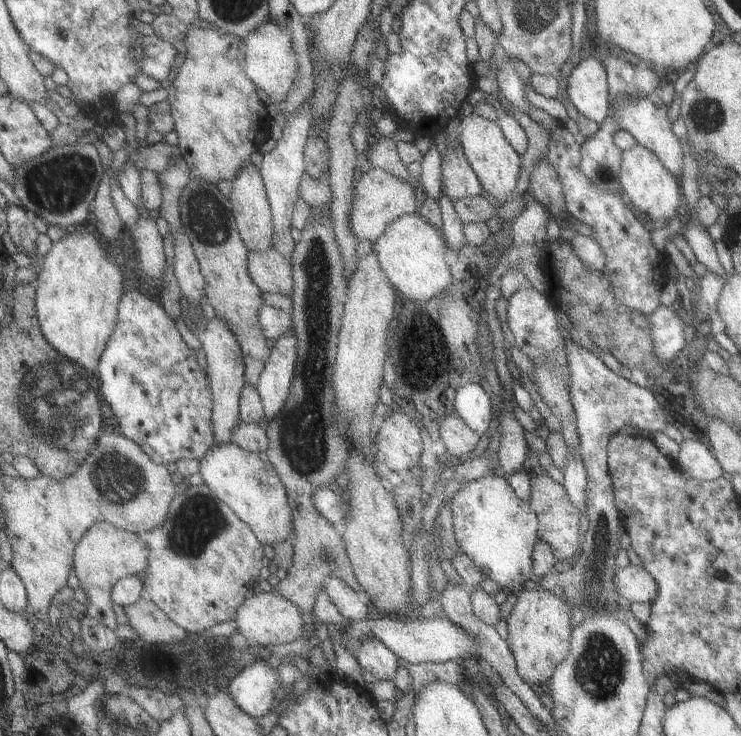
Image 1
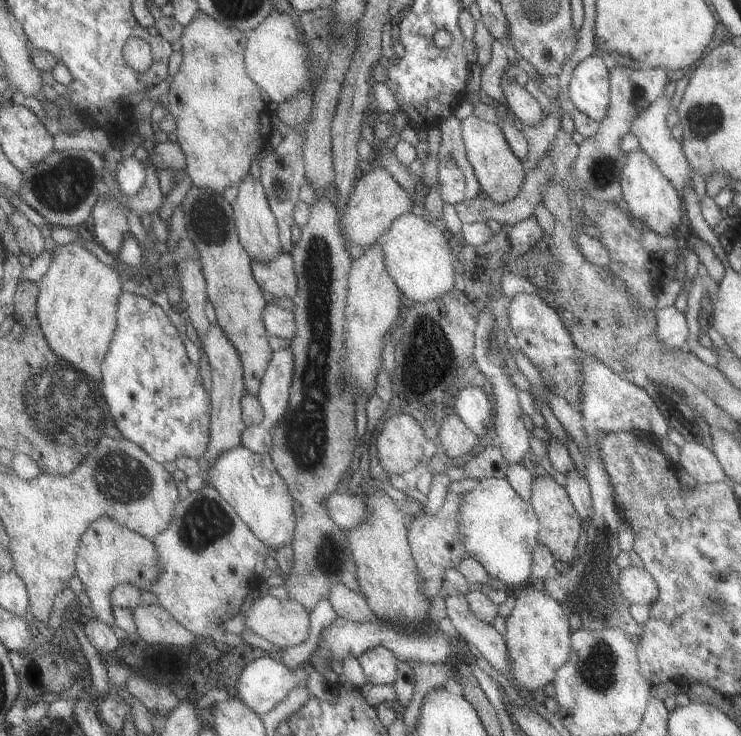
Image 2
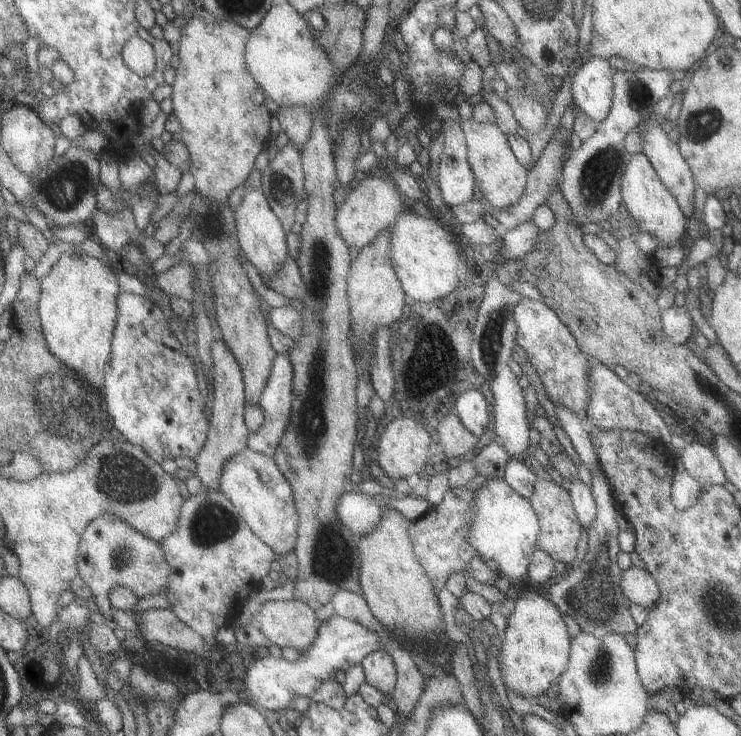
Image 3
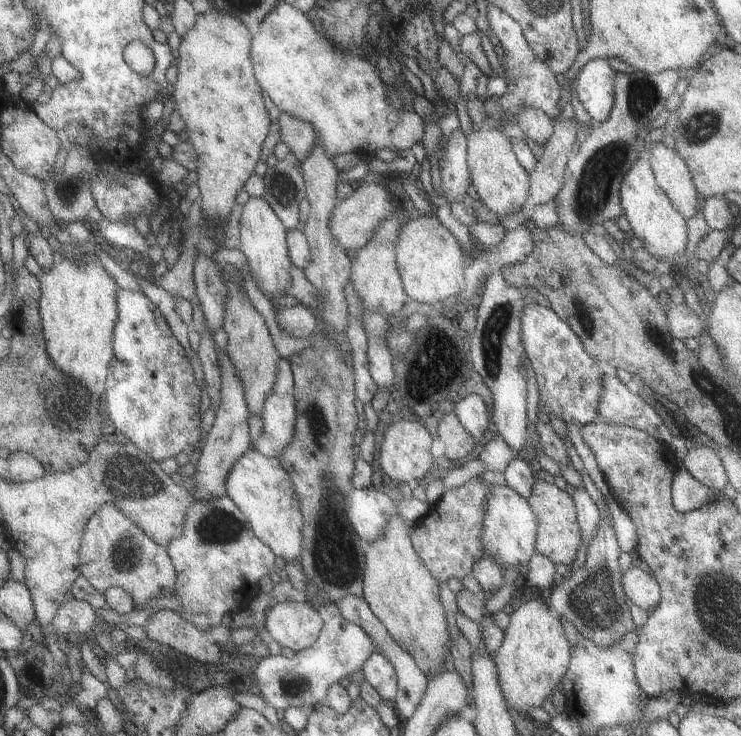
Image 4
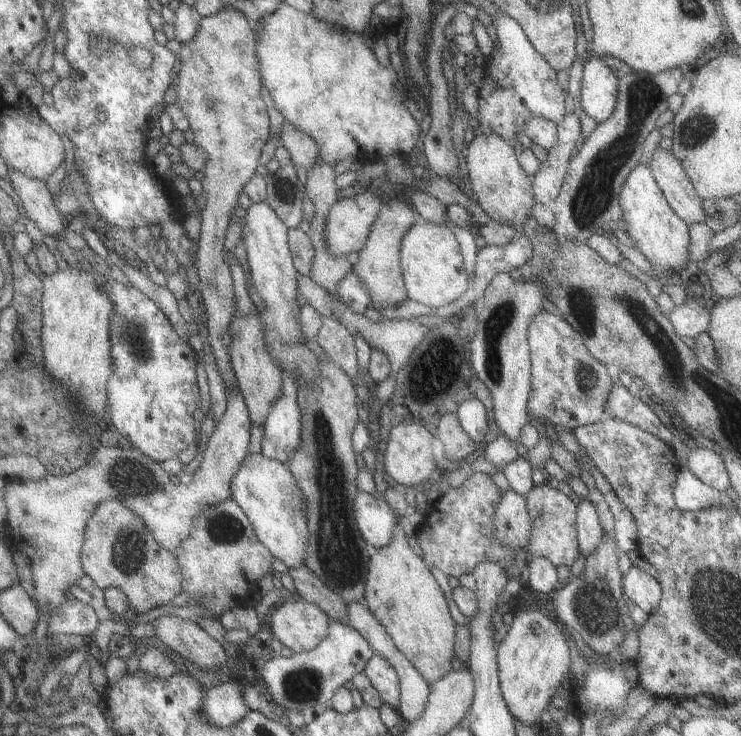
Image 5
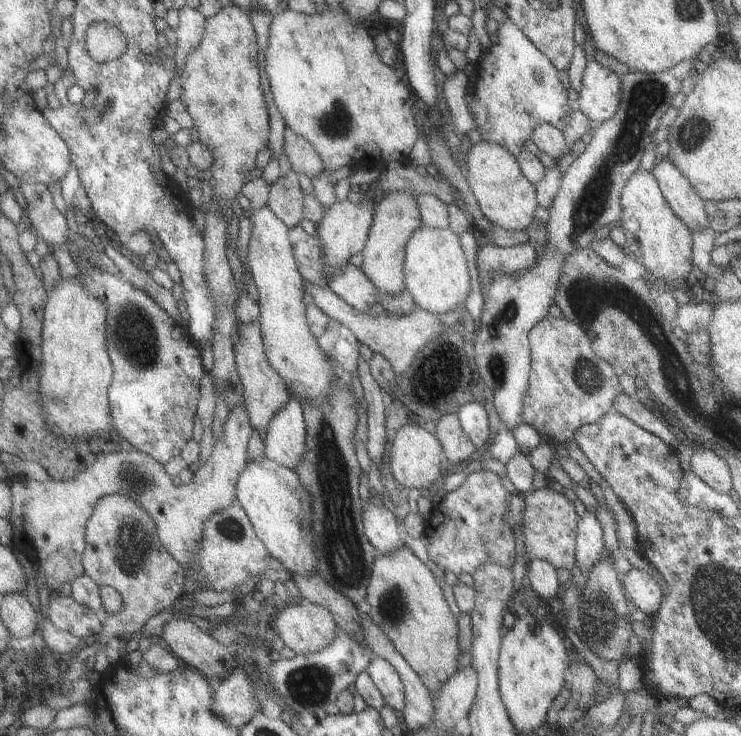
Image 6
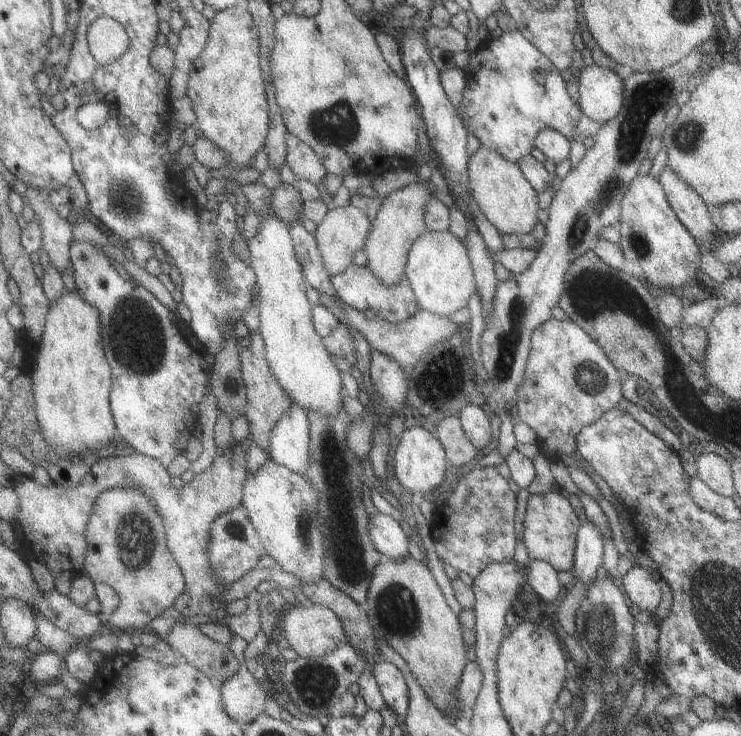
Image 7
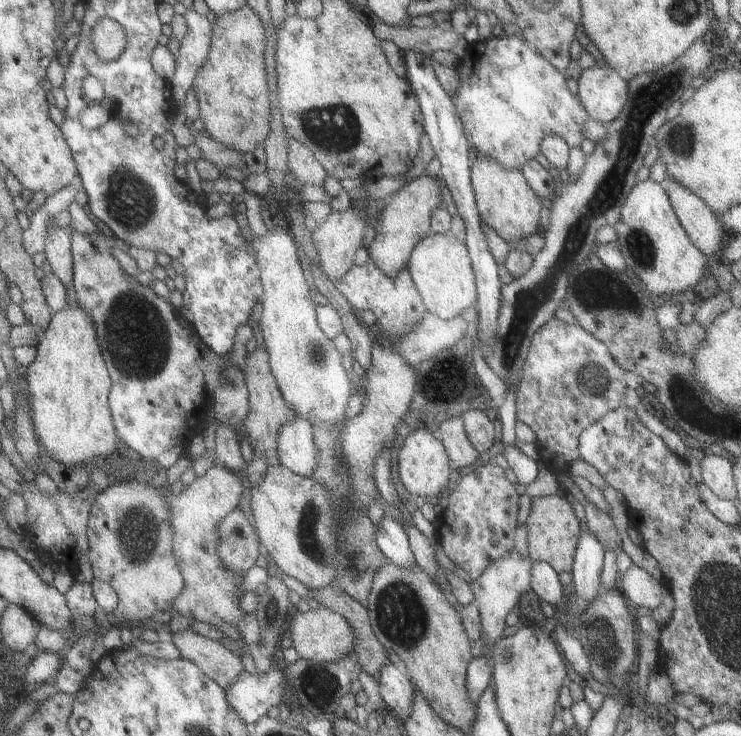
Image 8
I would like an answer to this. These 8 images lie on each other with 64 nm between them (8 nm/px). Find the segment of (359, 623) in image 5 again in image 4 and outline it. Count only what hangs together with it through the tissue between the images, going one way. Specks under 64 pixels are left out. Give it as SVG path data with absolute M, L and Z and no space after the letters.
M346 596L336 603L336 606L340 609L340 614L344 618L350 619L350 622L358 623L358 626L363 626L367 631L369 631L370 636L374 638L374 644L377 646L377 652L381 652L392 660L394 664L396 678L397 678L397 693L396 698L392 705L398 709L398 712L404 716L404 718L409 719L416 709L422 698L424 698L424 692L426 692L426 687L428 684L428 679L424 675L424 672L414 663L414 659L406 650L400 648L397 642L394 642L395 638L392 633L388 630L388 627L378 618L378 615L372 610L370 604L365 599L365 597L360 598L360 596Z

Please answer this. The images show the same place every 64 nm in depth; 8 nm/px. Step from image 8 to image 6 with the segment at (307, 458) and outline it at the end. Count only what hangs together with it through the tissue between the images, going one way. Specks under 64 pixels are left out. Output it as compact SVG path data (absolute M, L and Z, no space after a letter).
M295 393L289 404L274 418L272 425L269 427L269 434L265 437L267 457L277 461L289 468L296 469L303 456L307 452L308 443L308 424L306 421L303 402Z

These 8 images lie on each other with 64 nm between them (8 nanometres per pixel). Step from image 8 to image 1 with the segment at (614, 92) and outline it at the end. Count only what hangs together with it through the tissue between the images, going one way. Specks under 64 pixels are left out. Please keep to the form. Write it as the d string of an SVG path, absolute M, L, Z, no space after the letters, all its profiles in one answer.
M594 56L583 58L577 66L571 70L567 79L567 93L570 102L582 116L588 120L595 120L599 125L610 112L610 93L607 80L605 61Z

